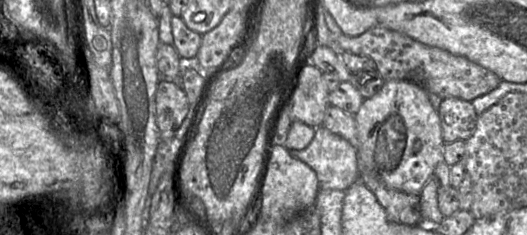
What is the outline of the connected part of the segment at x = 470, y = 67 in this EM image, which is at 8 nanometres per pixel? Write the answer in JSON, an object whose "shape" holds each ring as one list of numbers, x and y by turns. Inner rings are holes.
{"shape":[[382,26,373,27,356,37,336,35,335,41,345,52,372,58,378,73,385,81,410,81,442,99,456,97,471,102,494,90,502,81,497,74,466,57,427,46,403,33]]}

